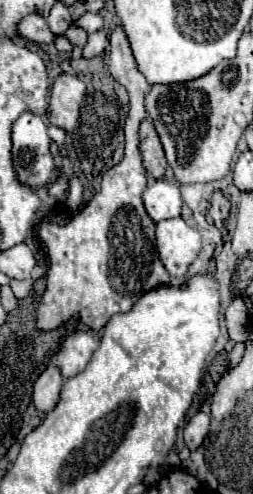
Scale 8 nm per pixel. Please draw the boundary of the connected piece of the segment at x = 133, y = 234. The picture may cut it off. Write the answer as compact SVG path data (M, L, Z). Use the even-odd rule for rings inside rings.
M116 27L114 33L110 33L110 47L108 69L130 95L130 113L124 125L126 153L118 165L104 173L100 191L78 211L70 223L44 223L38 229L38 237L48 247L50 259L46 291L36 311L38 327L42 331L60 327L72 315L80 315L86 327L100 331L112 315L130 311L138 297L144 295L144 291L150 291L160 283L172 283L172 277L164 269L156 251L156 225L142 205L142 193L148 175L142 165L138 127L140 121L148 115L144 99L152 85L138 71L122 27Z

